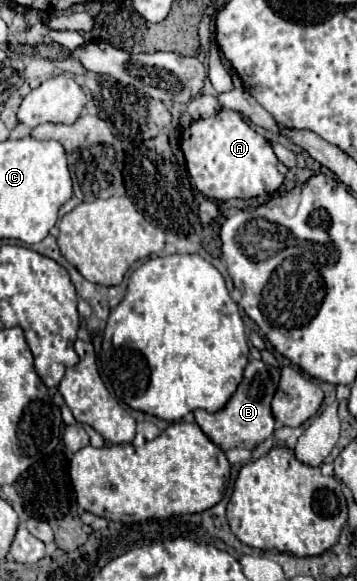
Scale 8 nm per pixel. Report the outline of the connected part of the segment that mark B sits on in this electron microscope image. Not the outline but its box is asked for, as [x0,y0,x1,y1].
[194,359,276,451]

